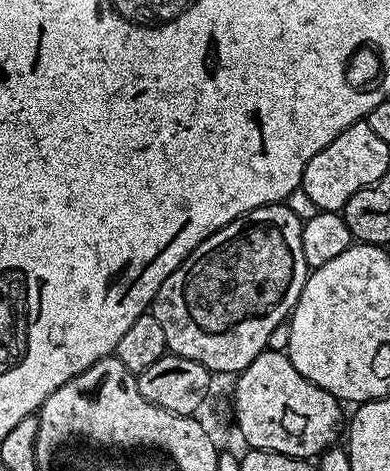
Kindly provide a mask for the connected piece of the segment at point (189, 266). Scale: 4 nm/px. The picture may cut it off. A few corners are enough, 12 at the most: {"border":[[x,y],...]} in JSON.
{"border":[[285,203],[220,227],[164,279],[173,356],[237,375],[308,270]]}

